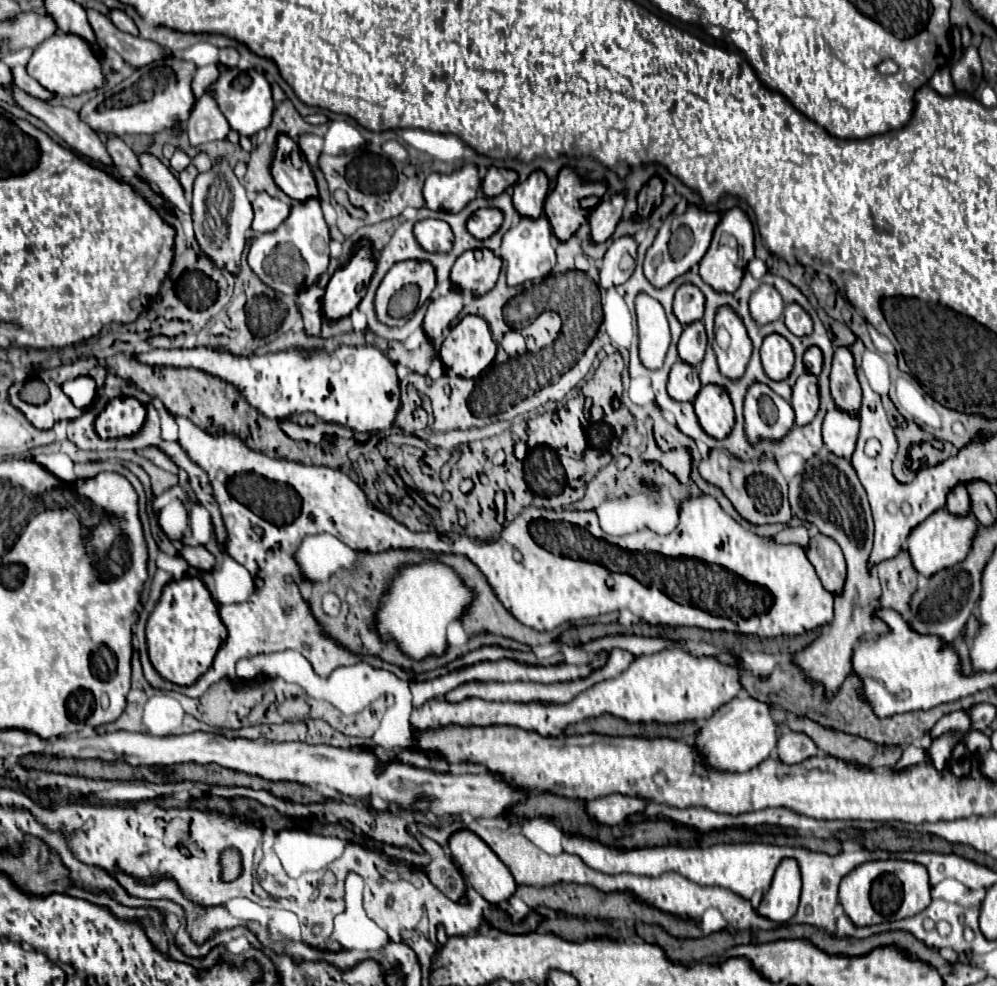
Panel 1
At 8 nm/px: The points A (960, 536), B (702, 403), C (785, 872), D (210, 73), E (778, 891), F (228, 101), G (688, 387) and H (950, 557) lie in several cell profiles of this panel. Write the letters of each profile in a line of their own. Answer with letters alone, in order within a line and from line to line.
A H
B
C E
D
F
G

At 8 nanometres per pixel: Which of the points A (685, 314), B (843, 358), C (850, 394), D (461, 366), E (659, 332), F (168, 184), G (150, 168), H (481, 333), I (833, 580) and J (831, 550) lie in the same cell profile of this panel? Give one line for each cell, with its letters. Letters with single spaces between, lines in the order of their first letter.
A
B C
D H
E
F G
I J

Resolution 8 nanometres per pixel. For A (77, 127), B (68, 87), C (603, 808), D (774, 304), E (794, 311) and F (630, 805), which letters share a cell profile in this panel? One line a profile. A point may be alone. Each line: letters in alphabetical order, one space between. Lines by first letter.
A
B
C F
D
E

